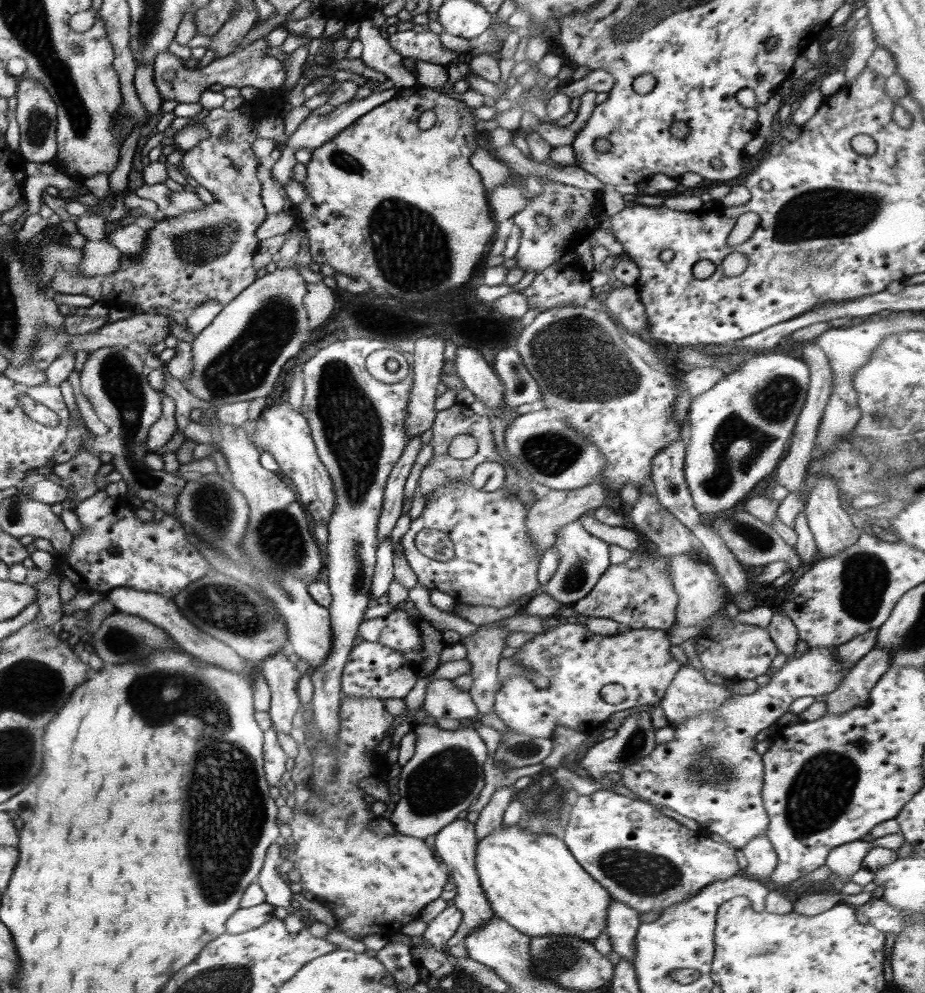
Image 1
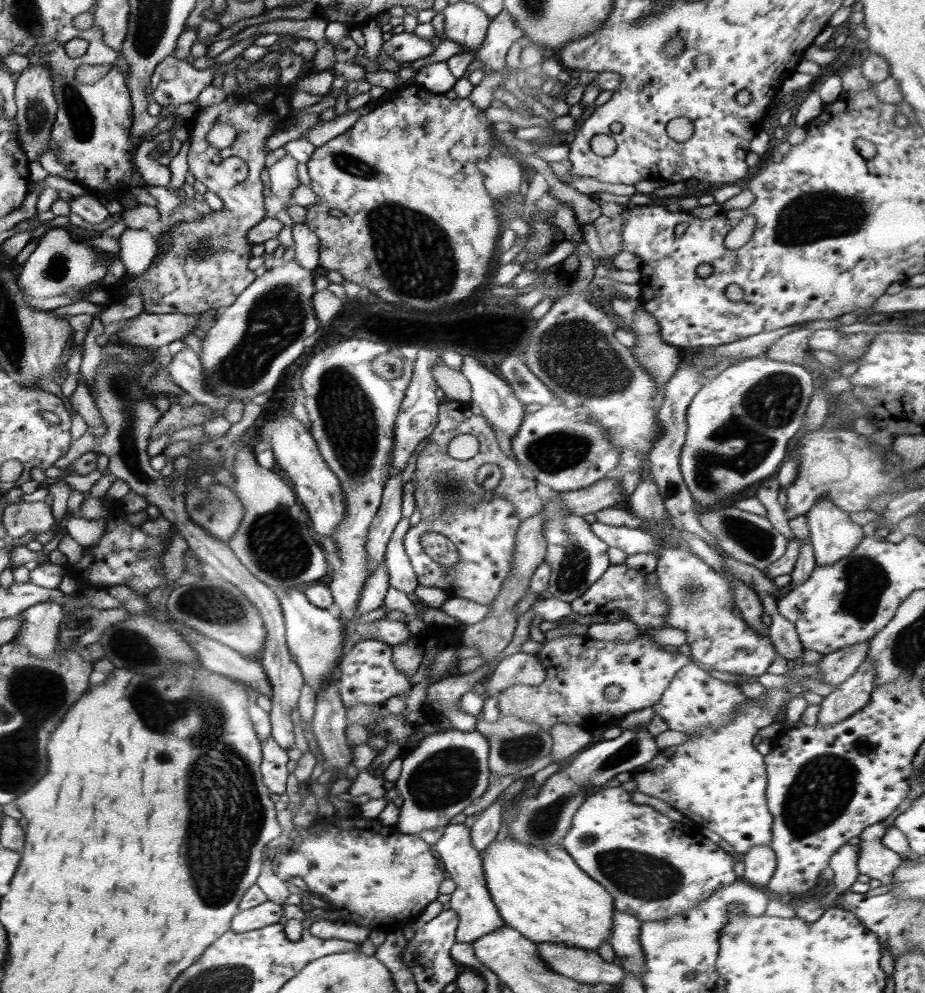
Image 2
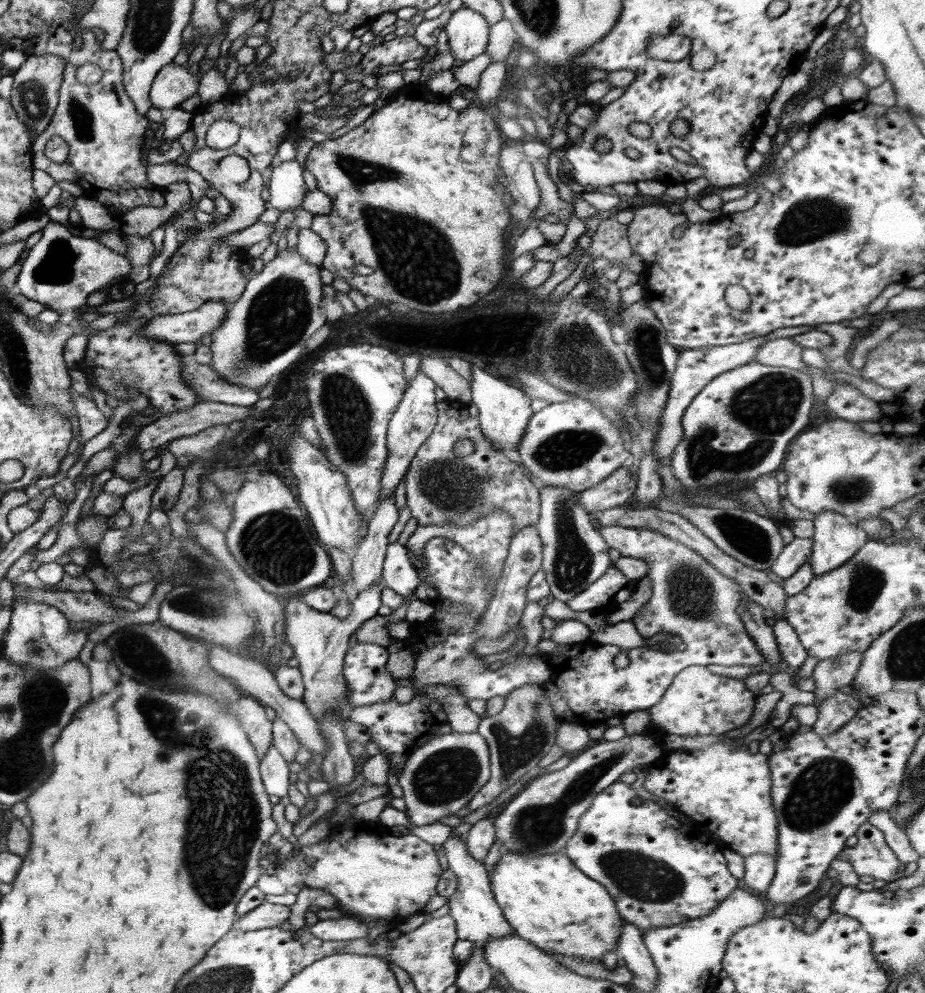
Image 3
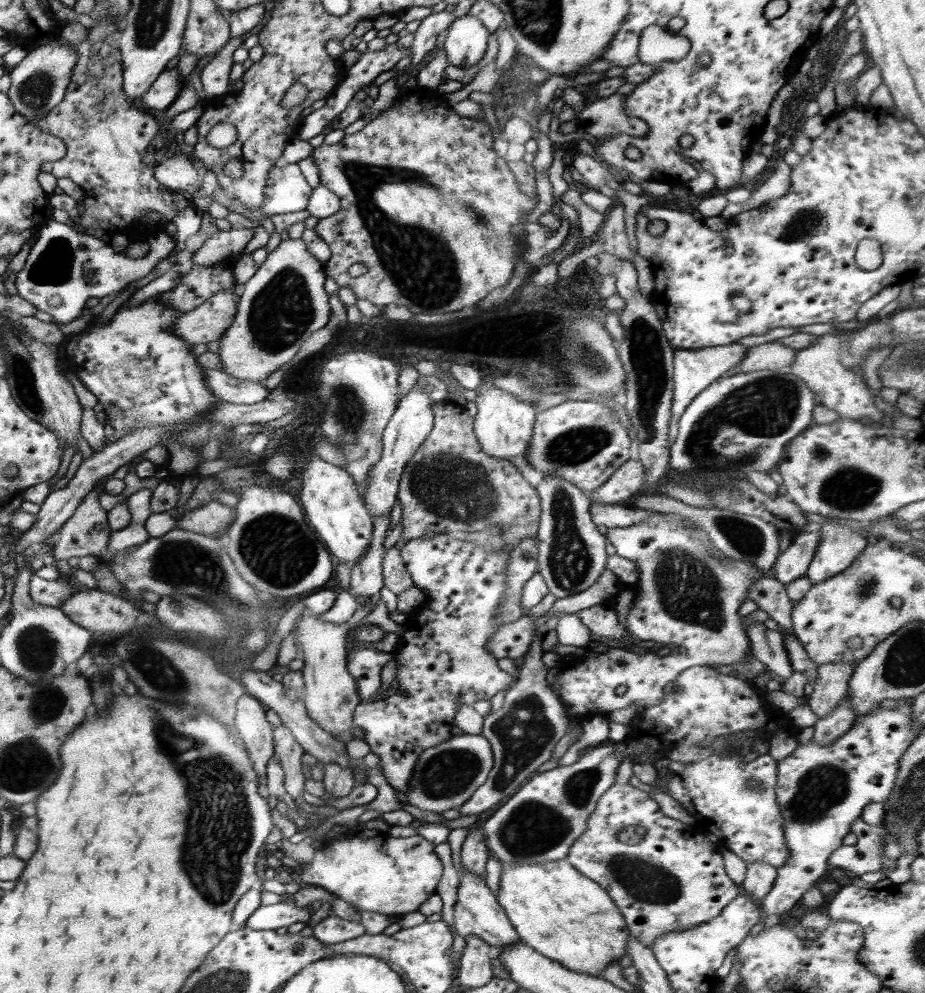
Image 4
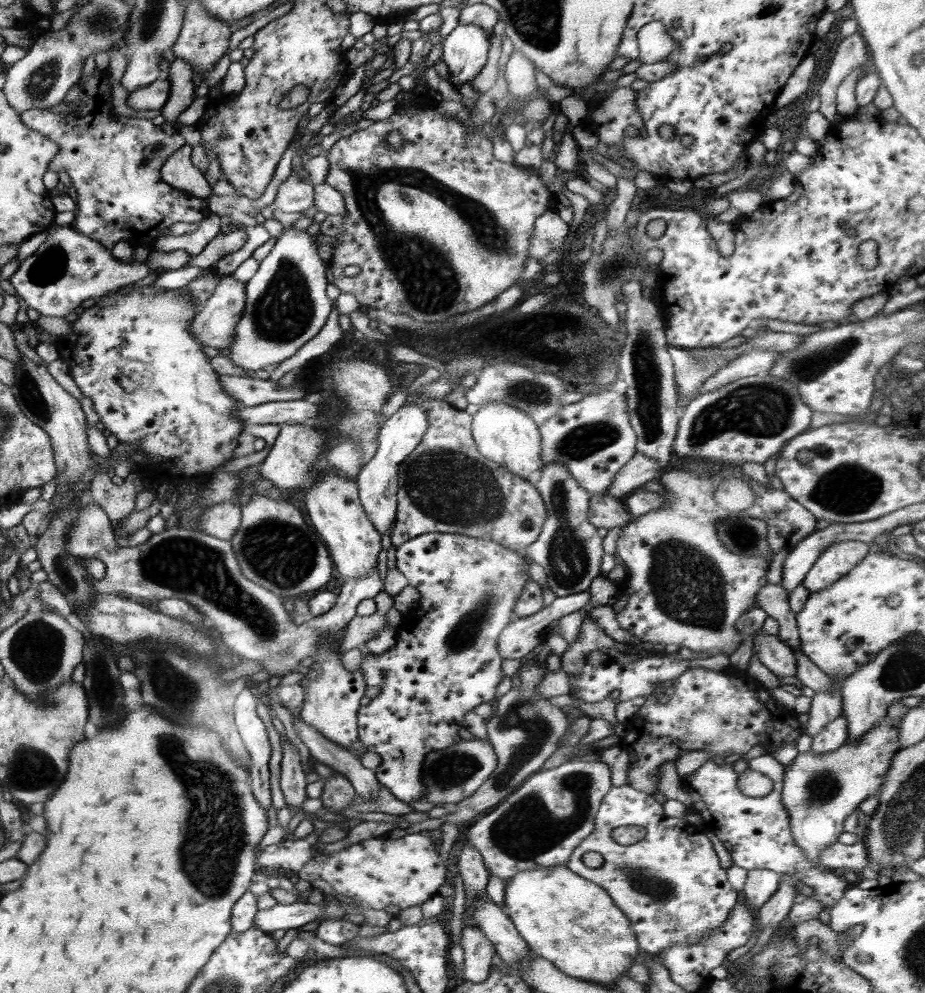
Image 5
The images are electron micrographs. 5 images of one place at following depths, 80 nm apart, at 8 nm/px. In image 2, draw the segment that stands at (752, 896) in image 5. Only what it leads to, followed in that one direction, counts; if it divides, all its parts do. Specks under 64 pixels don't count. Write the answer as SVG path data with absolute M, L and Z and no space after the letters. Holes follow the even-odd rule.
M753 846L744 856L743 880L750 885L766 888L774 874L777 858L771 846Z

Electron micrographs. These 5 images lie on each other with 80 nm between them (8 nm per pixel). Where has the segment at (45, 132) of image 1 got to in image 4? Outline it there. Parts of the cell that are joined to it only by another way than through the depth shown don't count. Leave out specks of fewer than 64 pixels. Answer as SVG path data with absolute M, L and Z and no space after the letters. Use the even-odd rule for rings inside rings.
M50 43L30 50L20 64L7 69L11 75L7 95L16 112L24 115L32 124L52 112L65 95L76 63L77 52L70 45Z

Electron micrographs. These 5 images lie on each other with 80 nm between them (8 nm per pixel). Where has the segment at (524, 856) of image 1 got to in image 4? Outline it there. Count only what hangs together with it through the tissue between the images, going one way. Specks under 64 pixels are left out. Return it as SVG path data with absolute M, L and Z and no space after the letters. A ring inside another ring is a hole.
M565 859L535 865L509 864L501 872L496 896L520 940L542 956L547 956L574 972L601 976L609 962L619 962L627 954L627 942L631 934L619 908L597 882L580 874Z

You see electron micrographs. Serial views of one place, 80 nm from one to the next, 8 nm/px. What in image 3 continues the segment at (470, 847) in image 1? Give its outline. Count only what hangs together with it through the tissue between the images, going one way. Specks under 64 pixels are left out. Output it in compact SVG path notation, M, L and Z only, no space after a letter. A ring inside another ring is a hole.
M452 835L441 844L445 850L444 864L458 877L454 894L449 898L450 916L456 920L457 937L460 940L470 940L475 944L483 944L495 938L502 938L514 933L514 930L504 918L503 910L498 906L491 885L491 876L483 861L476 860L469 854L463 837Z

